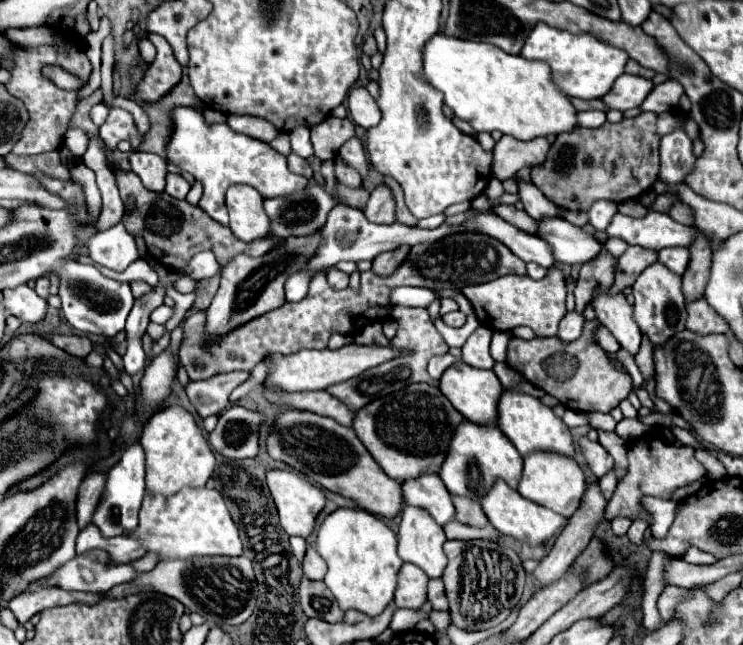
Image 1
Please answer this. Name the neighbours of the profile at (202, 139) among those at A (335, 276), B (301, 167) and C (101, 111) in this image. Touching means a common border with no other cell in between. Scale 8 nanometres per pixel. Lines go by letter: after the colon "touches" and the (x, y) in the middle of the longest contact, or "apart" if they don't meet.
A: apart
B: touches (294, 172)
C: apart

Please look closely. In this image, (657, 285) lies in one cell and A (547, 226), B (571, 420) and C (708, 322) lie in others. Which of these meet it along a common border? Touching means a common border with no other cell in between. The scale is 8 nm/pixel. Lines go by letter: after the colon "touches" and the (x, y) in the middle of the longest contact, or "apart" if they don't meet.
A: apart
B: apart
C: touches (686, 313)

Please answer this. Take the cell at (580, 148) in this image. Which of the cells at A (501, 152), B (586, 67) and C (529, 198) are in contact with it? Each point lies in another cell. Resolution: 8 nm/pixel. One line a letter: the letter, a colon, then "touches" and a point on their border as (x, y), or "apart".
A: touches (543, 159)
B: apart
C: touches (542, 193)

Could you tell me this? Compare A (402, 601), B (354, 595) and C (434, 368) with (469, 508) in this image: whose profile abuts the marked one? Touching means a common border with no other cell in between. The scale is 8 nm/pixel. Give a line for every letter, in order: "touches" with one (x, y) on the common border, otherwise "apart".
A: apart
B: apart
C: apart

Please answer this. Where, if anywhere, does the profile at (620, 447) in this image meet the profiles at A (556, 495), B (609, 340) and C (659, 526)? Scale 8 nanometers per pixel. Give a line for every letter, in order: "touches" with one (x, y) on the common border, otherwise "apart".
A: apart
B: apart
C: apart

